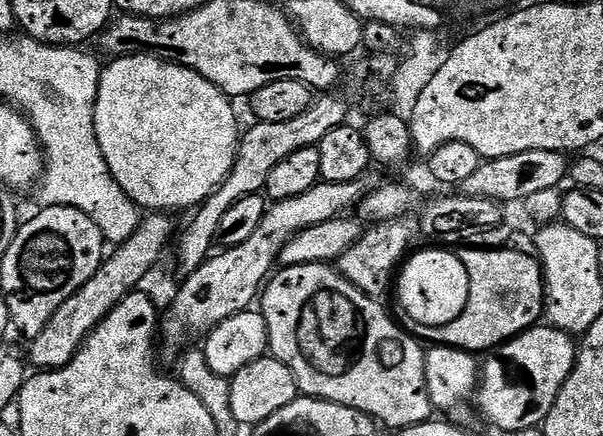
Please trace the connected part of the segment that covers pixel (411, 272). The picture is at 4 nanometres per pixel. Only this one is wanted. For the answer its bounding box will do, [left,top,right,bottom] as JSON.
[395,246,469,328]

